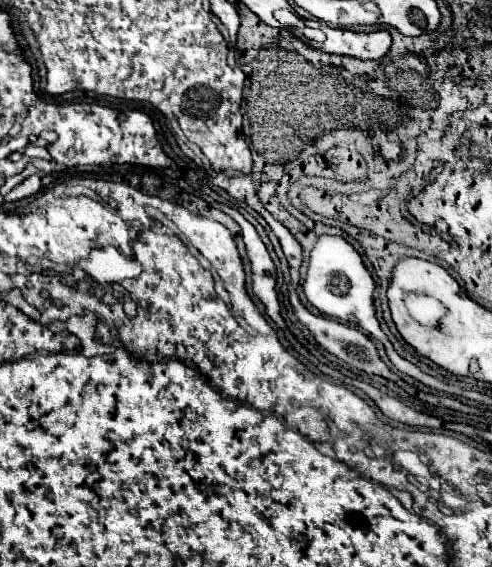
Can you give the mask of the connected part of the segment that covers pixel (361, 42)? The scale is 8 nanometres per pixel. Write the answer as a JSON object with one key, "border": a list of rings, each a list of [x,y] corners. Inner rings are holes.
{"border":[[[322,24],[320,30],[326,34],[326,40],[314,42],[316,50],[338,56],[350,56],[358,60],[380,60],[388,54],[392,44],[392,38],[386,30],[364,34],[344,28],[330,28],[326,24]]]}

